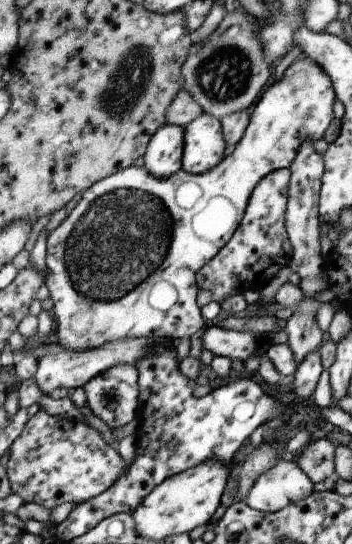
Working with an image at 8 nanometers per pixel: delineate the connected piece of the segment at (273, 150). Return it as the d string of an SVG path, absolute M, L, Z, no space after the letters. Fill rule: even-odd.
M300 55L285 70L281 80L274 82L273 87L270 87L261 96L261 99L257 100L256 107L249 114L247 127L241 139L235 145L235 150L222 161L222 164L219 164L217 168L213 168L212 172L193 175L183 169L176 175L169 176L169 178L155 178L145 168L145 165L143 167L133 165L100 180L89 188L88 191L85 191L80 201L65 219L65 222L47 238L47 280L45 280L45 285L50 292L53 302L52 311L58 324L57 334L59 344L65 349L77 351L93 350L93 348L101 348L103 344L115 342L115 340L121 340L121 338L139 338L141 336L151 338L151 336L159 336L159 338L171 338L177 341L181 340L181 338L187 339L189 336L193 336L195 332L201 333L201 309L199 308L199 304L197 304L197 292L200 289L198 273L207 264L210 264L229 243L229 240L232 239L233 232L235 232L241 223L244 209L247 207L248 200L256 185L266 175L269 175L269 172L288 168L292 164L297 148L304 141L309 140L312 144L323 137L326 128L334 118L332 115L332 104L335 99L336 97L334 96L329 78L321 71L321 68L317 64L314 64L308 57Z

